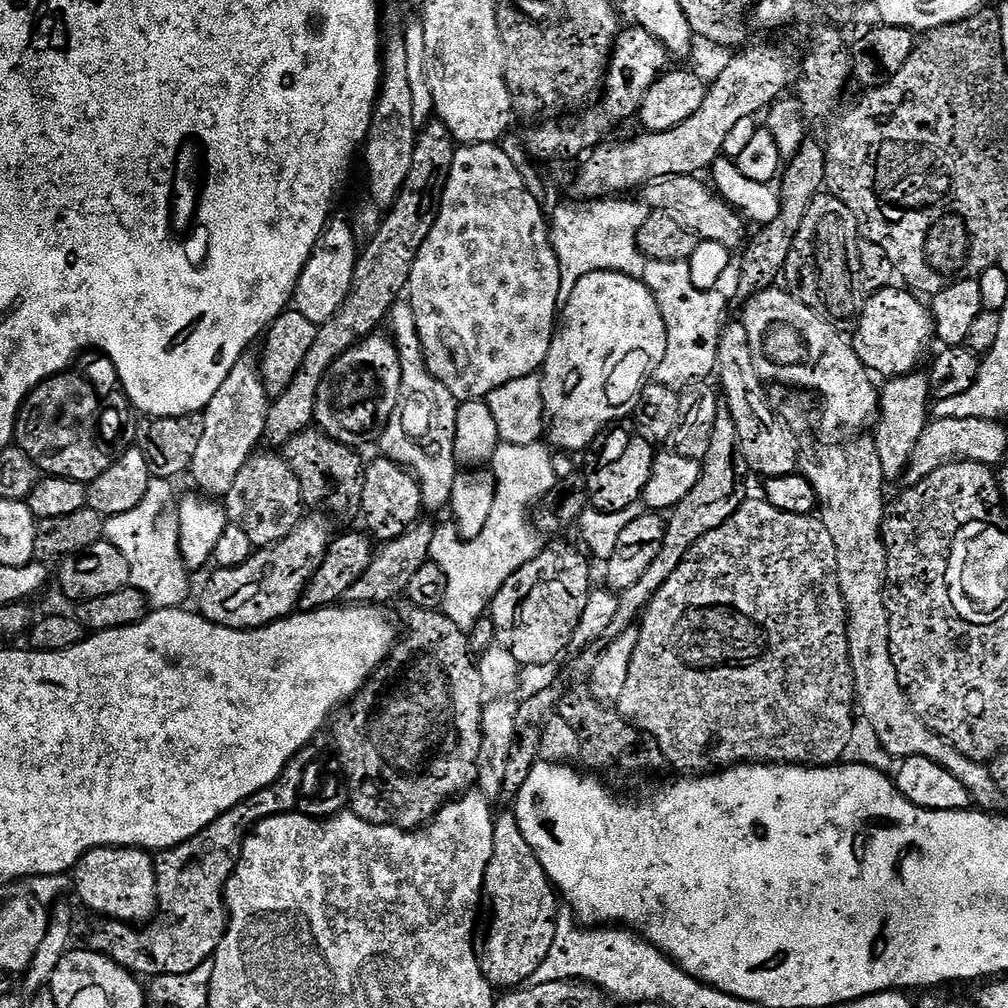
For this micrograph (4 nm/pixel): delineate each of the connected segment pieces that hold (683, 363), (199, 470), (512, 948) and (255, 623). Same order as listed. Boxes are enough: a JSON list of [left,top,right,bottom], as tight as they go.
[[642,260,725,388],[190,354,270,498],[480,809,560,989],[199,515,334,628]]

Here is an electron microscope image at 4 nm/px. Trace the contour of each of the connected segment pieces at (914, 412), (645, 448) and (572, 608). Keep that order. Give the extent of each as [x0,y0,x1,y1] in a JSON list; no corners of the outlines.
[[874,374,930,481],[582,426,658,512],[490,542,593,666]]

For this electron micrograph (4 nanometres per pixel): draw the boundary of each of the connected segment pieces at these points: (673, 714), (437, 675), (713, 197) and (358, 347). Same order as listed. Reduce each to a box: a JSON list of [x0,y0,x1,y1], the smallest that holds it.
[[618,498,858,774],[332,607,486,830],[642,175,746,250],[314,334,402,446]]

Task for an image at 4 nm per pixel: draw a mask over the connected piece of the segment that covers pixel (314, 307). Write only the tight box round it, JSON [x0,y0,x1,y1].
[294,219,358,326]

